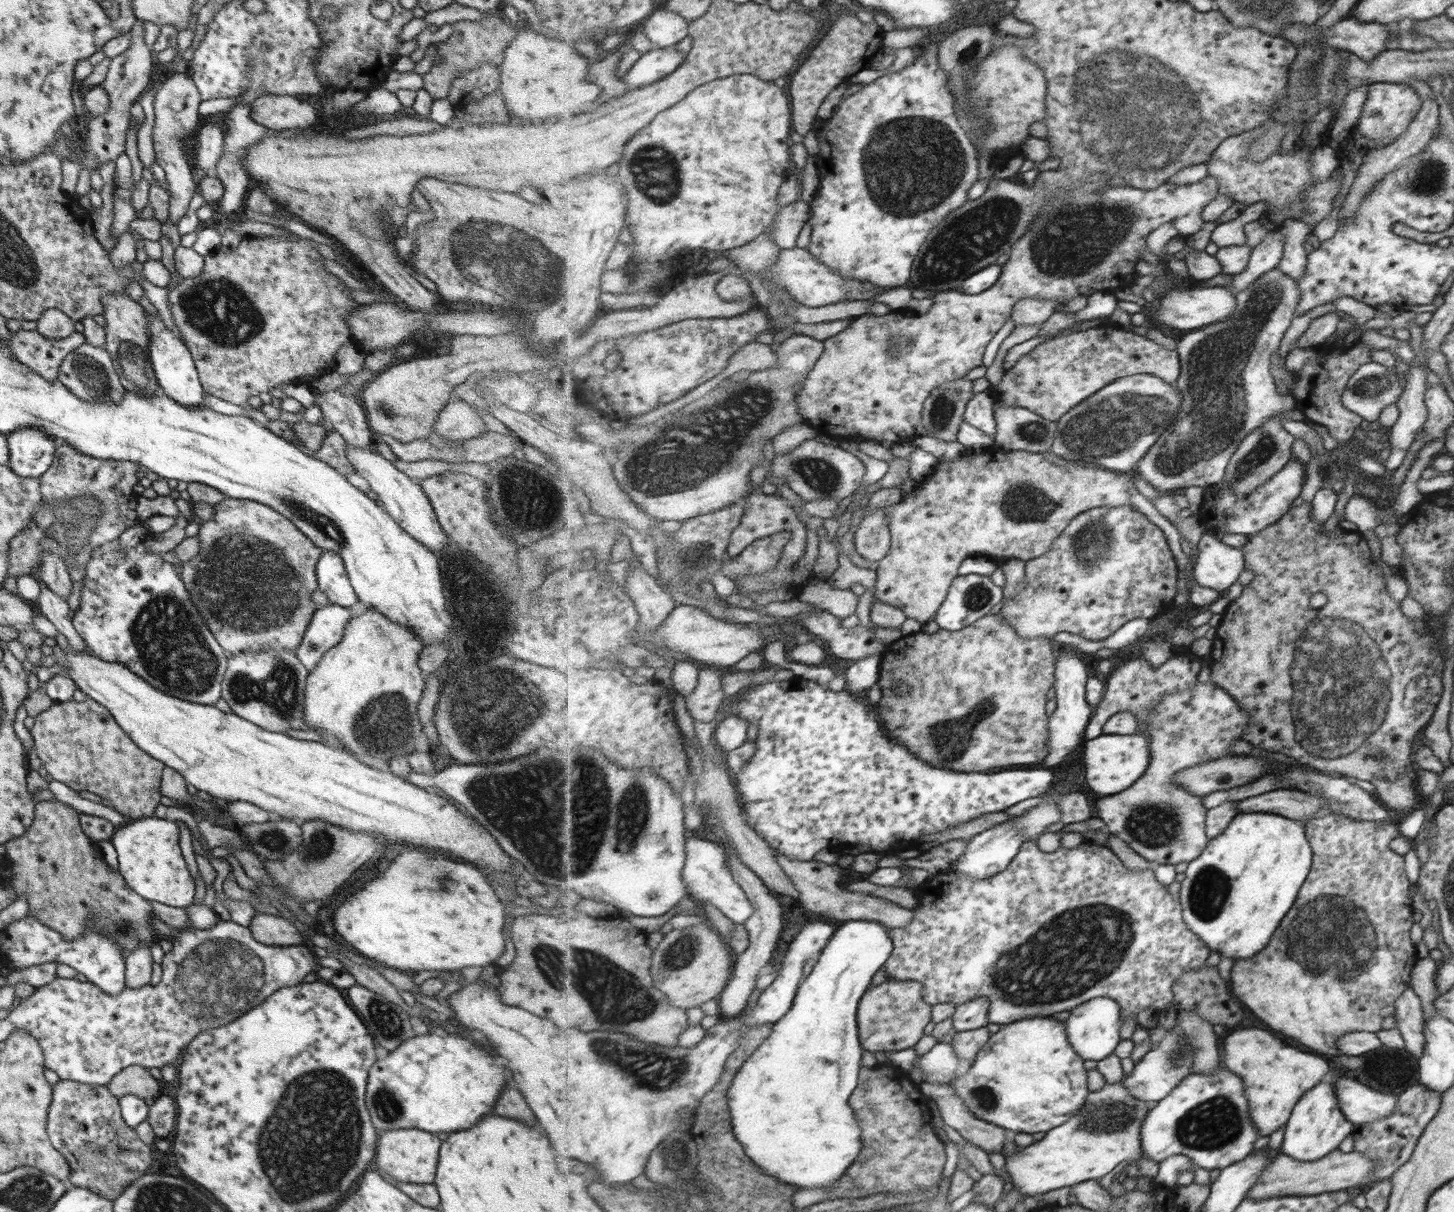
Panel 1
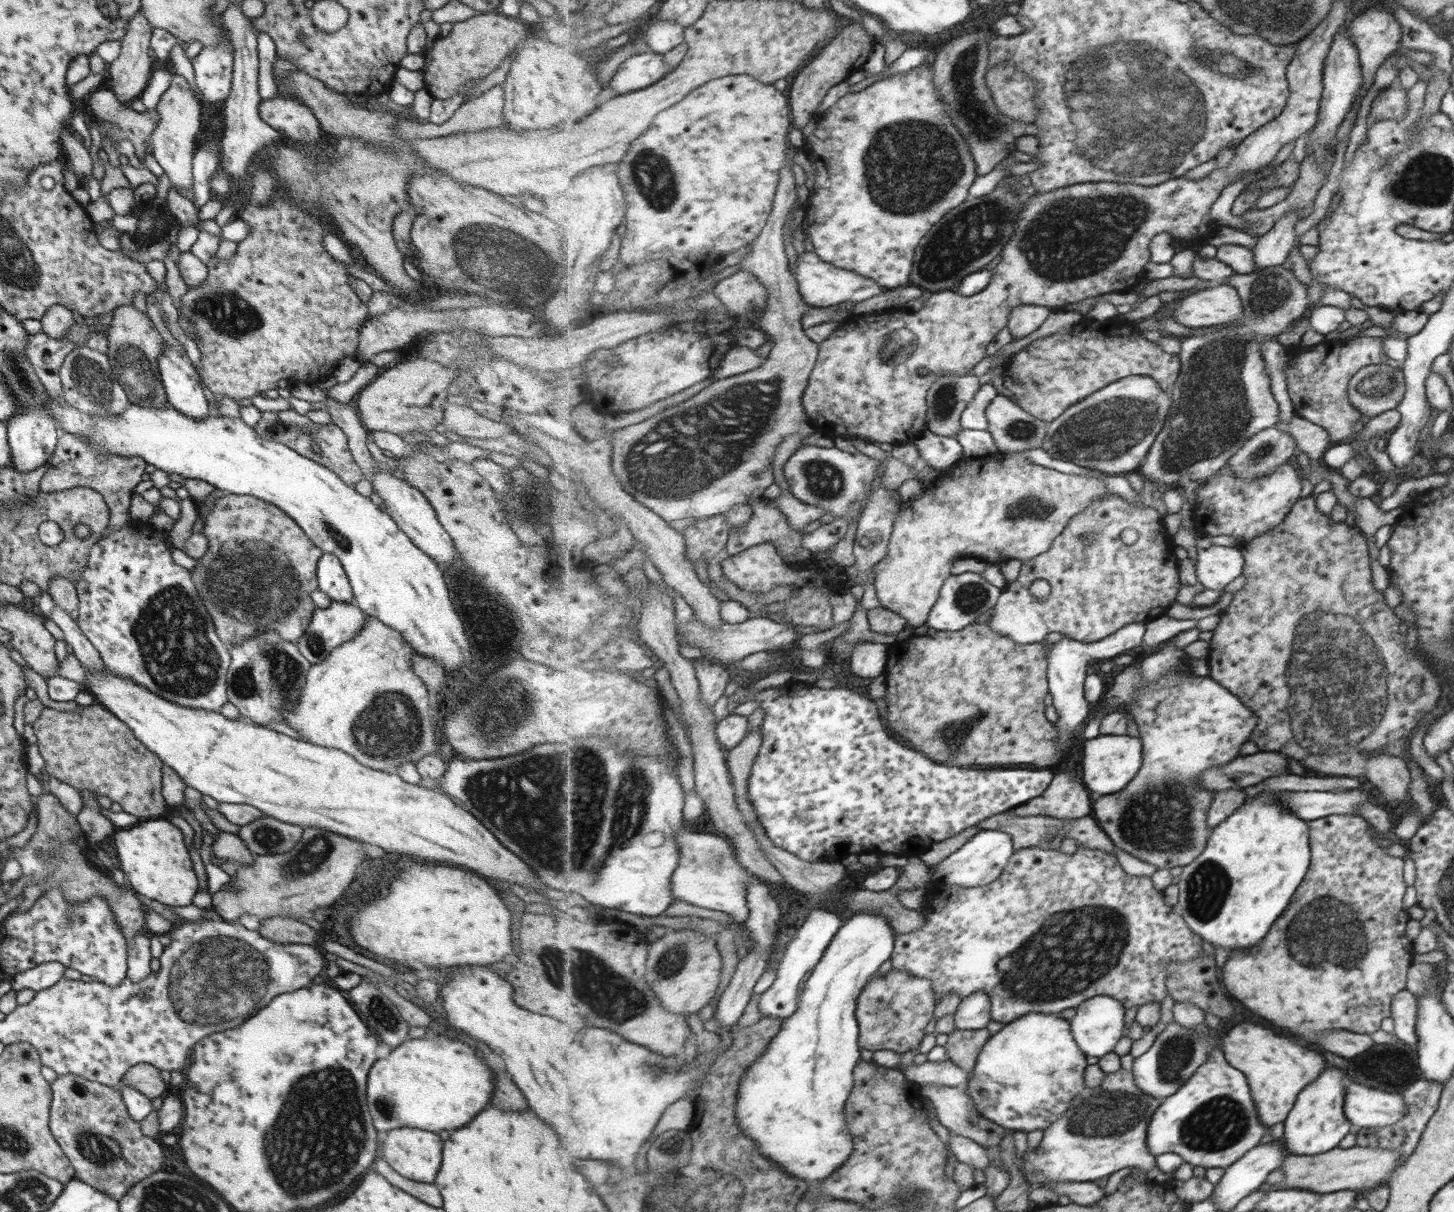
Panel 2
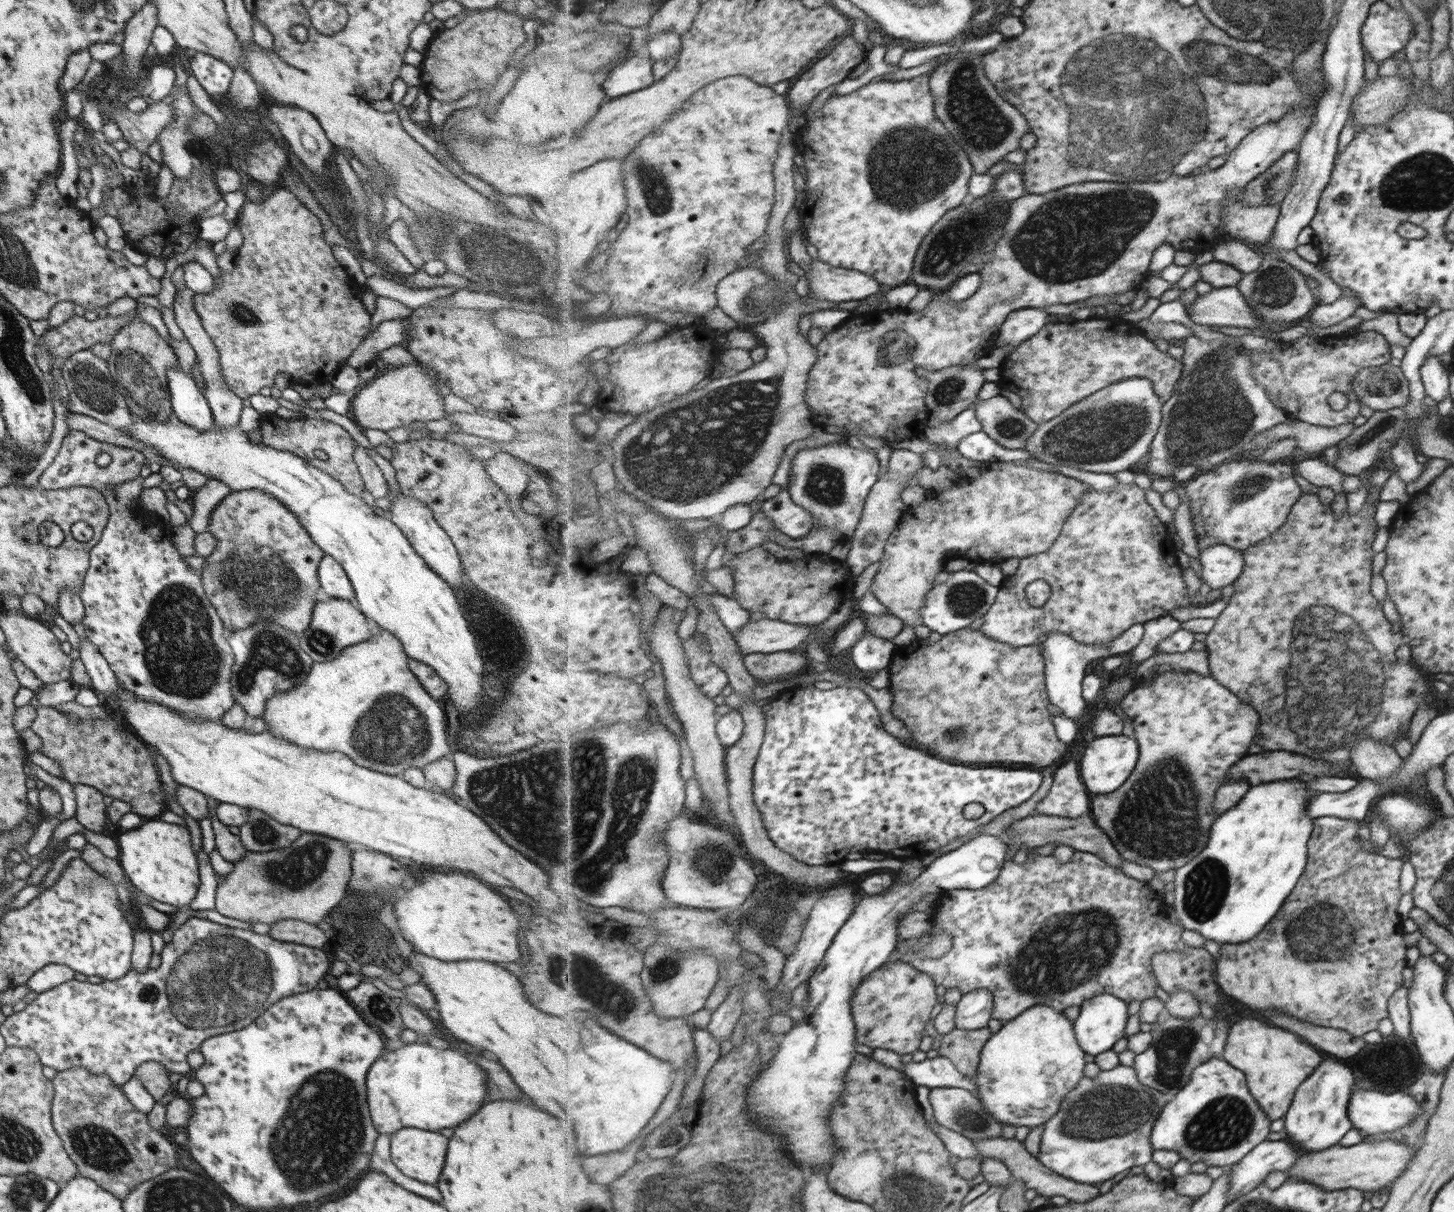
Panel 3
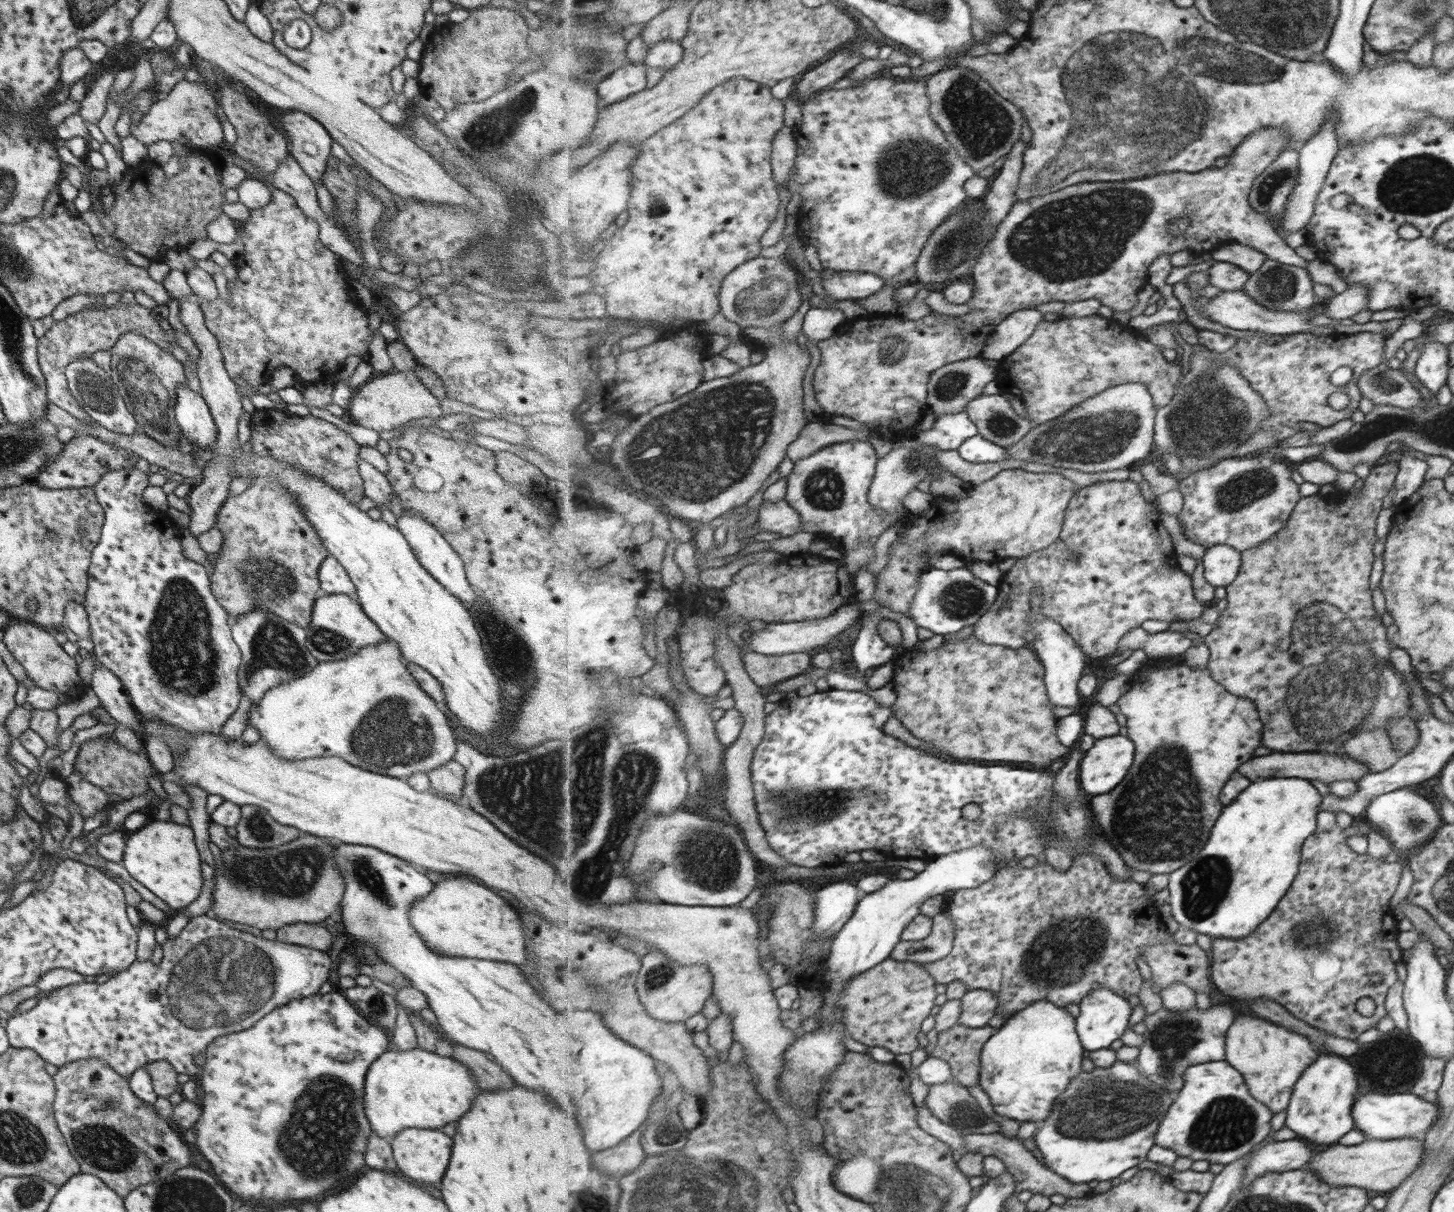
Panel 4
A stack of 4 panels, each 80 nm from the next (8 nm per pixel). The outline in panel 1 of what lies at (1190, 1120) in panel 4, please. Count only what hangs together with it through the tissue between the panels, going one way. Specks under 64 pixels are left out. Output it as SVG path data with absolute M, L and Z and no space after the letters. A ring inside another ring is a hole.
M1219 1066L1212 1073L1192 1073L1168 1098L1148 1112L1143 1126L1145 1155L1163 1160L1184 1154L1198 1166L1221 1170L1246 1158L1254 1150L1258 1129L1252 1124L1243 1078L1228 1066Z

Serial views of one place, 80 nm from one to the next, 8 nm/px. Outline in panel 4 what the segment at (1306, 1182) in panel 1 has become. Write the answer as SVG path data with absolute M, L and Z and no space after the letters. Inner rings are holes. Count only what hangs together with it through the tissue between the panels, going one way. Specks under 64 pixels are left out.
M1410 1138L1394 1140L1366 1140L1354 1145L1334 1145L1317 1153L1309 1160L1308 1168L1316 1172L1323 1182L1331 1186L1356 1186L1375 1194L1384 1194L1398 1189L1423 1164L1427 1152L1424 1142Z

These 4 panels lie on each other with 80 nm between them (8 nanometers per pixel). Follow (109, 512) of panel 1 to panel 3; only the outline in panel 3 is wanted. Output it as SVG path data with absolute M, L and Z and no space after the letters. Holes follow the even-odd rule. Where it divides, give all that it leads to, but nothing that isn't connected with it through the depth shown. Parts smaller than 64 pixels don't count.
M71 430L70 435L65 435L57 455L52 464L44 469L38 479L38 487L44 490L58 490L76 486L92 487L99 490L103 496L106 491L111 491L114 485L122 484L127 480L140 477L140 469L147 458L134 449L116 446L110 442L90 438L82 431ZM98 454L110 454L111 462L107 466L98 466L94 460Z

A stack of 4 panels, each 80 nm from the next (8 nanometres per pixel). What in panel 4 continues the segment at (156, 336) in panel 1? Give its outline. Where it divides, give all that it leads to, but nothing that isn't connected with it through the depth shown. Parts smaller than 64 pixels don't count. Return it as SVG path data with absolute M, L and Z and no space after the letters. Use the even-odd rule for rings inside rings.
M179 384L179 386L177 386L175 419L181 428L183 436L185 436L191 444L195 444L197 448L209 448L209 446L215 444L217 426L209 411L209 406L206 404L204 398L202 398L202 395L198 395L192 391L187 384Z

